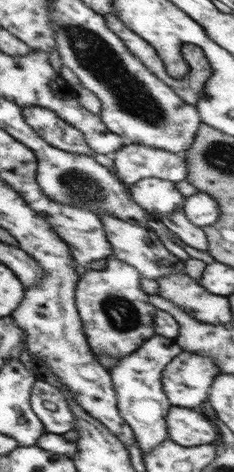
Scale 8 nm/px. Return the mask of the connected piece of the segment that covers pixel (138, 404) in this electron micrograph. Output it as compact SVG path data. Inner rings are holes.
M155 333L136 351L121 357L118 363L110 369L109 374L117 395L119 414L133 429L137 446L144 451L148 451L148 449L156 447L158 443L162 443L164 439L168 439L165 417L172 405L163 390L162 372L181 351L181 347L175 340Z

